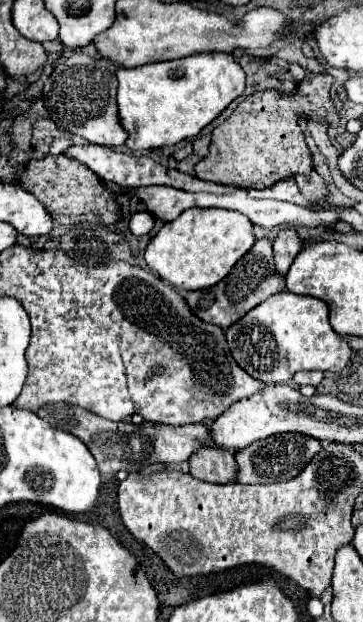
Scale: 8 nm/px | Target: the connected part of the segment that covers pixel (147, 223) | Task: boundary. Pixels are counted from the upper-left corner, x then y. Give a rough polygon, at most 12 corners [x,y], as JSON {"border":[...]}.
{"border":[[146,210],[134,212],[130,230],[134,236],[148,234],[154,216]]}

